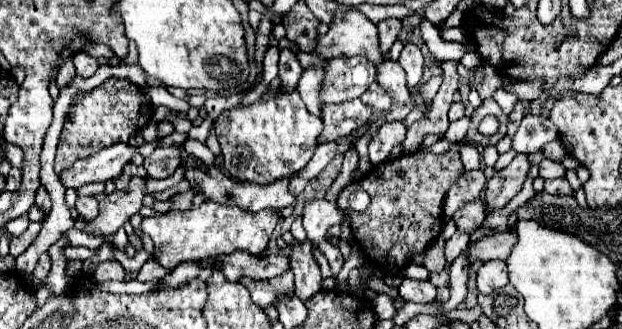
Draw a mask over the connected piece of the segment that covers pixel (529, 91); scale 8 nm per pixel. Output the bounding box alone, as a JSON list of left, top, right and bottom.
[507,79,544,115]

